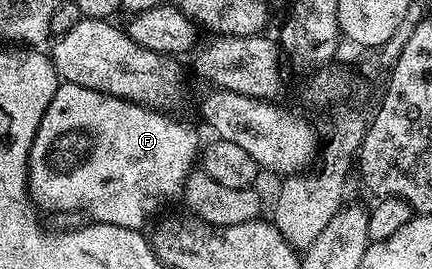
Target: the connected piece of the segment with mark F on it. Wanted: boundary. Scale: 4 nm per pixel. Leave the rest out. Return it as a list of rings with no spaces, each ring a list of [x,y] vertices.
[[[62,82],[57,88],[55,97],[43,113],[43,121],[33,138],[31,153],[29,154],[29,194],[32,202],[38,208],[46,207],[49,213],[82,211],[90,220],[99,223],[110,223],[120,227],[131,227],[134,229],[144,228],[144,223],[164,205],[168,199],[173,199],[182,194],[185,186],[185,178],[194,168],[195,160],[199,155],[199,143],[197,147],[197,135],[185,123],[180,123],[177,119],[169,119],[168,114],[154,111],[152,107],[142,107],[139,103],[128,103],[126,99],[117,99],[113,95],[105,95],[95,89],[87,89],[79,86],[78,83]]]

